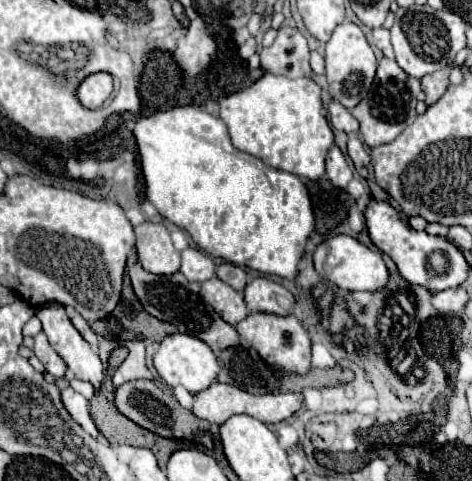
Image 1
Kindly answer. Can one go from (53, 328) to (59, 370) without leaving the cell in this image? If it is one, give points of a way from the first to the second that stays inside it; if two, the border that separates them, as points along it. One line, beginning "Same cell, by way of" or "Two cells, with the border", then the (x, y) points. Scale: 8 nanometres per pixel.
Two cells, with the border (43, 331), (48, 337), (48, 342), (52, 345), (52, 348), (58, 352), (61, 359), (66, 363), (69, 372)

